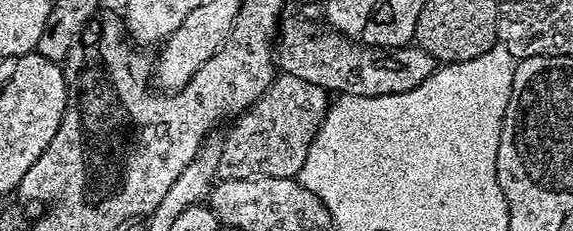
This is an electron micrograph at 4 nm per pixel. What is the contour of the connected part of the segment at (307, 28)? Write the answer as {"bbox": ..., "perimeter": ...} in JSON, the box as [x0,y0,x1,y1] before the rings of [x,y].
{"bbox":[278,16,438,96],"perimeter":[[[299,16],[285,21],[278,30],[278,66],[283,73],[298,76],[298,80],[310,80],[312,86],[321,86],[326,92],[336,91],[339,95],[353,94],[354,96],[390,96],[410,92],[422,84],[438,69],[438,63],[430,52],[421,46],[409,44],[406,46],[373,46],[364,40],[348,38],[339,34],[323,21],[311,22]]]}

